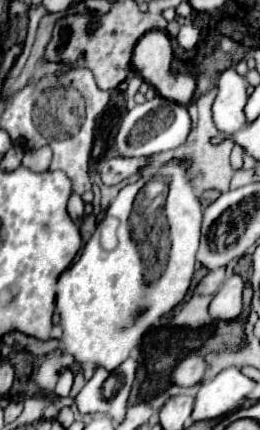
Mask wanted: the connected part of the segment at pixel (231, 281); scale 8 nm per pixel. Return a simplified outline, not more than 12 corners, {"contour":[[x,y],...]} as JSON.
{"contour":[[229,276],[211,300],[211,318],[235,320],[243,308],[241,276]]}

